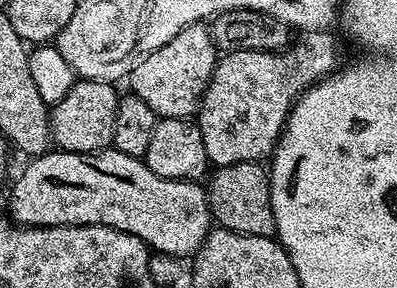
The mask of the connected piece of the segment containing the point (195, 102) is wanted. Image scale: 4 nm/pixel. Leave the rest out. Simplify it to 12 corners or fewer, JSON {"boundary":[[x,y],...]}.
{"boundary":[[189,25],[134,62],[129,88],[159,118],[193,118],[219,56]]}

